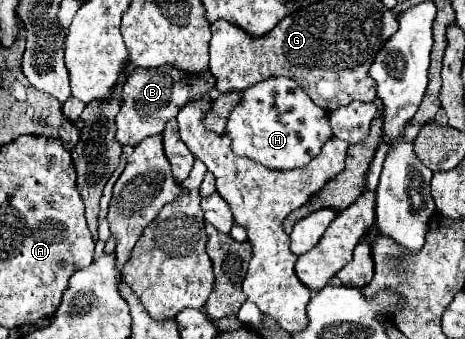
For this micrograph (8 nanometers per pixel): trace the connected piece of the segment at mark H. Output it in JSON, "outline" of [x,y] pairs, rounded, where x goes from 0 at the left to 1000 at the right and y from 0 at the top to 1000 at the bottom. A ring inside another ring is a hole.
{"outline":[[[585,224],[576,236],[551,242],[520,271],[516,301],[499,319],[495,342],[486,348],[486,389],[499,419],[499,448],[525,466],[538,466],[572,496],[585,501],[628,501],[658,490],[671,466],[680,466],[692,431],[714,407],[714,378],[705,360],[705,330],[671,301],[662,271],[628,230],[615,224]]]}

